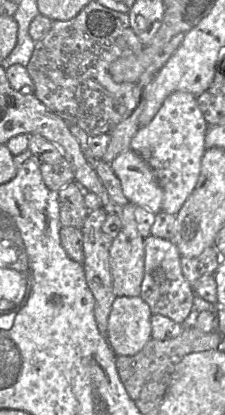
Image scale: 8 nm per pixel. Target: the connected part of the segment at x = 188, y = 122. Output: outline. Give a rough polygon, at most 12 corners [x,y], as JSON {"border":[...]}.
{"border":[[176,91],[130,149],[177,215],[193,192],[208,128],[196,96]]}

